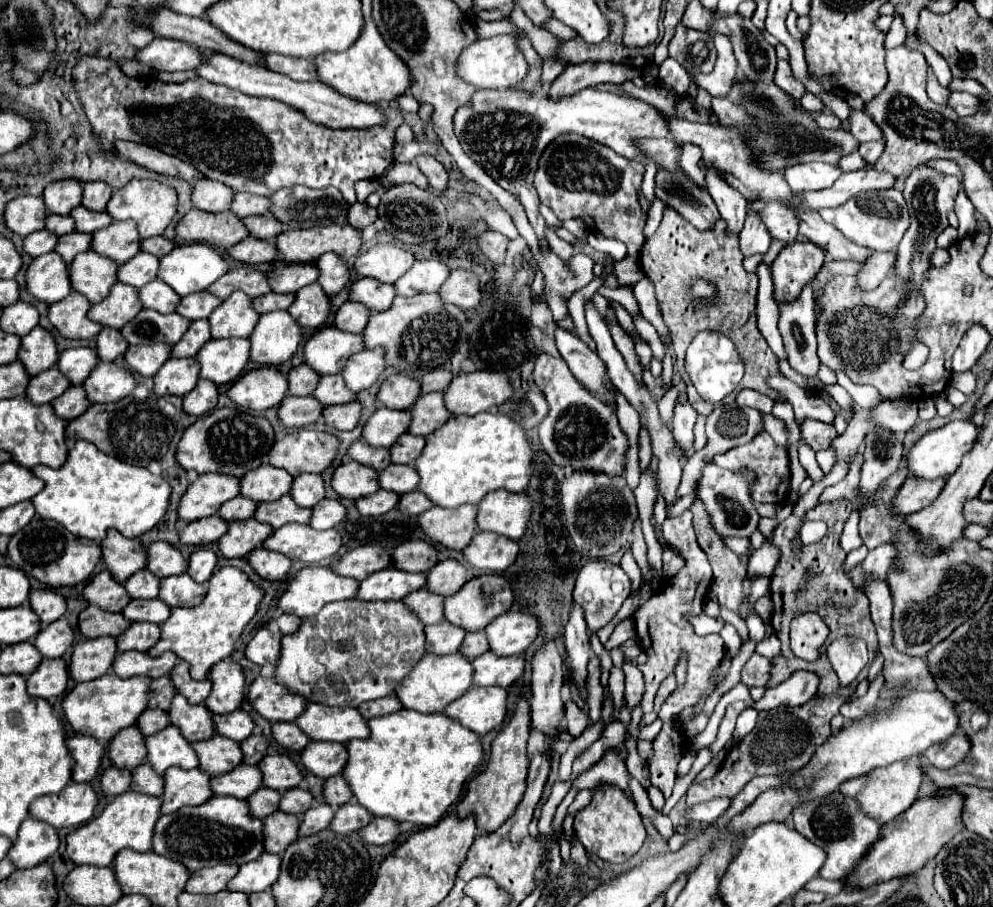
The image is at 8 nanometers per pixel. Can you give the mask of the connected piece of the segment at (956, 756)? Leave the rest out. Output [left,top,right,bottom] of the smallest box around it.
[923,732,971,768]

